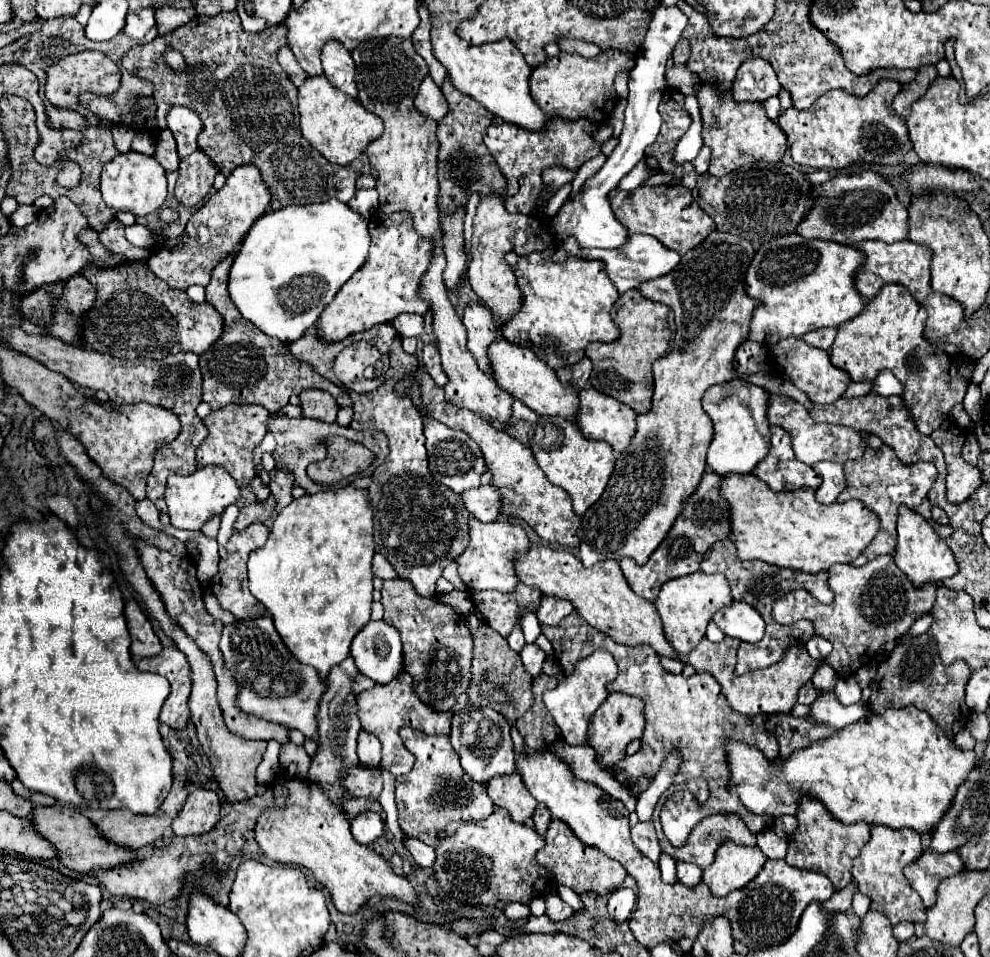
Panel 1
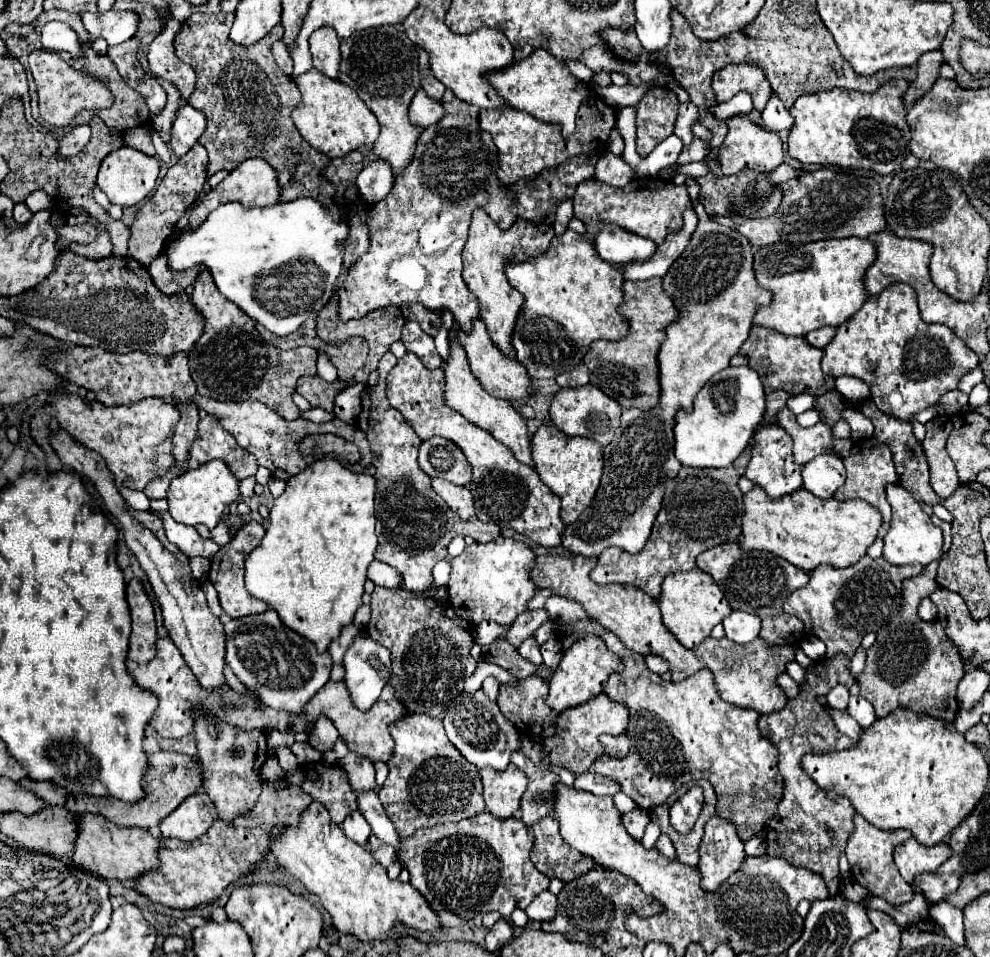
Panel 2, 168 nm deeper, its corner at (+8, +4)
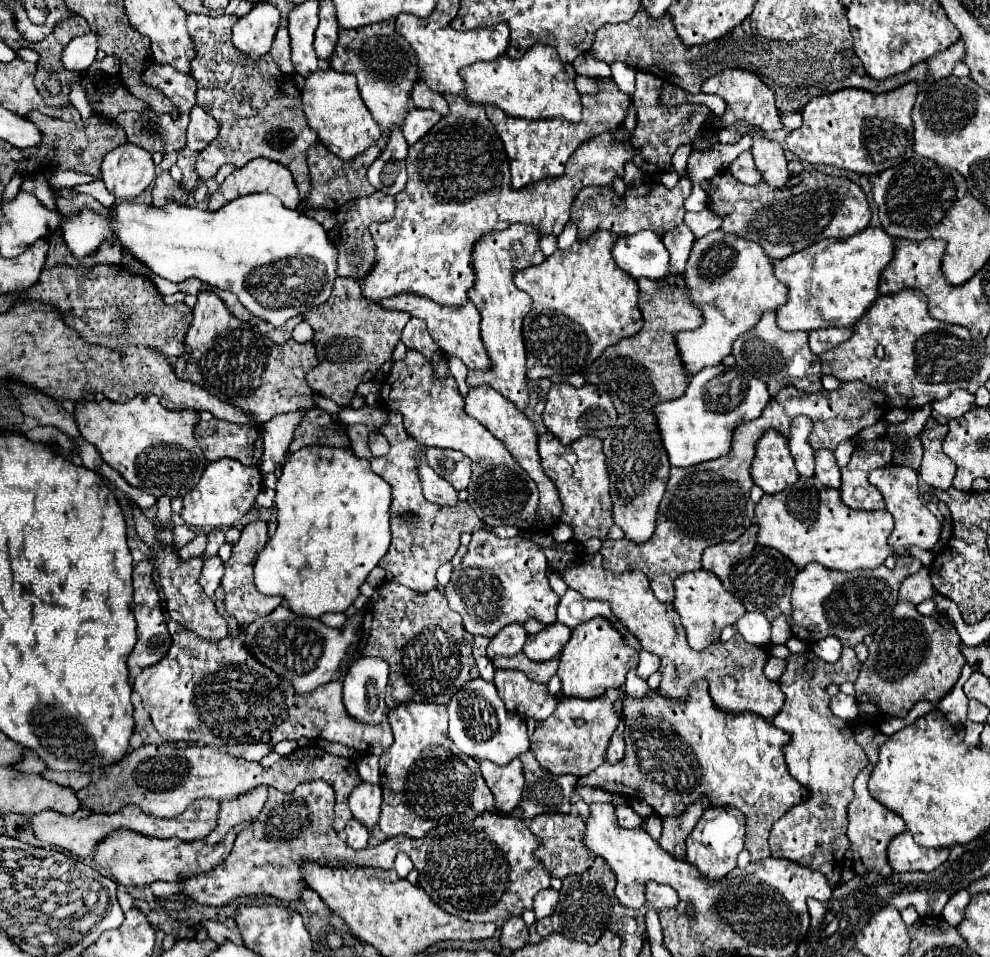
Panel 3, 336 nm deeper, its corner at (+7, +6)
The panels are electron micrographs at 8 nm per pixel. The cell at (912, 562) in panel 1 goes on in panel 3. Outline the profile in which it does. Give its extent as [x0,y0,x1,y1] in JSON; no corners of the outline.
[869,466,941,556]

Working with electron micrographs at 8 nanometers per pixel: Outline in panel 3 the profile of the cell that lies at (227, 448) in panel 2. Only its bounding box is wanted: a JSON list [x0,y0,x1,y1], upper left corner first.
[195,418,263,466]

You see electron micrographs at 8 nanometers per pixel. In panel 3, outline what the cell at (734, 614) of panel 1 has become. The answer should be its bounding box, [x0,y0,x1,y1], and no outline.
[735,612,771,644]

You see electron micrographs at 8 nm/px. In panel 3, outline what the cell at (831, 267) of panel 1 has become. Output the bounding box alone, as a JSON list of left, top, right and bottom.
[775,226,893,332]

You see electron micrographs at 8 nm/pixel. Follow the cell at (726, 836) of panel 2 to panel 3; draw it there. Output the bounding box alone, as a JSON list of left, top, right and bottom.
[687,806,745,880]

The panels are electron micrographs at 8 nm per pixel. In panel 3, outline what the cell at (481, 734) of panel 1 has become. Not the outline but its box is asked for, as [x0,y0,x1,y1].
[447,678,529,766]

